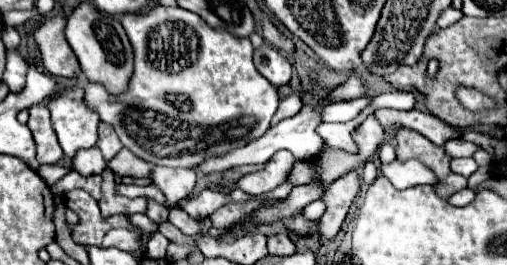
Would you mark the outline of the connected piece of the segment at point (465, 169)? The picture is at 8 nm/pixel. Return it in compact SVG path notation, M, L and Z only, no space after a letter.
M452 159L450 167L452 167L454 173L458 173L462 177L470 177L478 169L478 165L476 165L474 159Z

